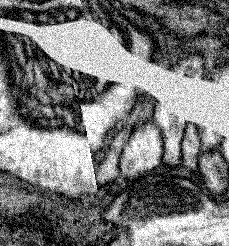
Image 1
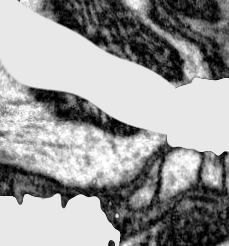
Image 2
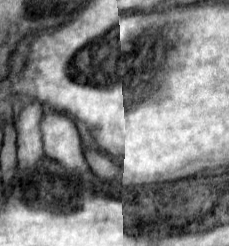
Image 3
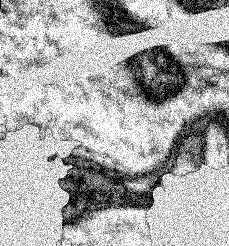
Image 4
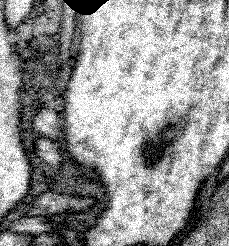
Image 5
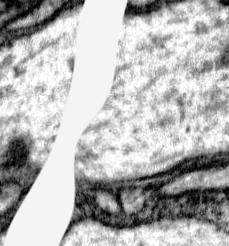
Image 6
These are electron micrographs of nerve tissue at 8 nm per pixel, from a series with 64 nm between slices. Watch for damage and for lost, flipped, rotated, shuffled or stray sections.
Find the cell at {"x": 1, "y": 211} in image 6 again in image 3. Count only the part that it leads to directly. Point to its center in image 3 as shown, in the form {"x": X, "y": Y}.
{"x": 27, "y": 124}

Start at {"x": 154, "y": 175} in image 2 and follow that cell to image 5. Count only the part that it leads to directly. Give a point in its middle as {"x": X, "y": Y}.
{"x": 44, "y": 122}

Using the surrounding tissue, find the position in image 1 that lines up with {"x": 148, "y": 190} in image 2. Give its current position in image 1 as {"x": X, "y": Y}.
{"x": 109, "y": 174}

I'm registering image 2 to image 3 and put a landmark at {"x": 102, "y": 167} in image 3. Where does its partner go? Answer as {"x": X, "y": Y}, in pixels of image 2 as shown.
{"x": 137, "y": 205}

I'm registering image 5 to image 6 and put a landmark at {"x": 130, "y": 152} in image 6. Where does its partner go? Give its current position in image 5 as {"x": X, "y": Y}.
{"x": 90, "y": 128}

